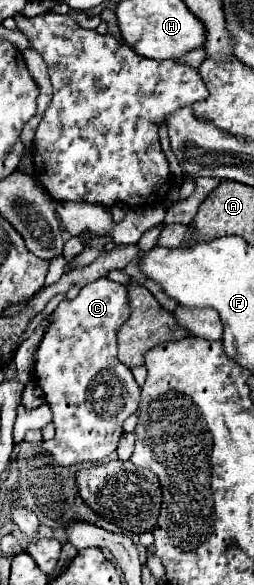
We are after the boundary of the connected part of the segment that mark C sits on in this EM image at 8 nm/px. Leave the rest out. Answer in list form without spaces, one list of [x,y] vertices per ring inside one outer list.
[[[99,278],[87,286],[83,286],[73,300],[61,302],[53,314],[49,324],[43,330],[43,338],[33,352],[33,376],[37,386],[43,390],[47,404],[53,412],[53,424],[57,434],[53,440],[43,442],[43,450],[51,452],[57,464],[71,466],[87,460],[103,460],[113,454],[117,442],[123,434],[123,420],[131,416],[139,406],[141,388],[135,382],[131,370],[119,362],[117,358],[117,330],[129,316],[127,290],[123,284],[117,284],[109,278]]]

